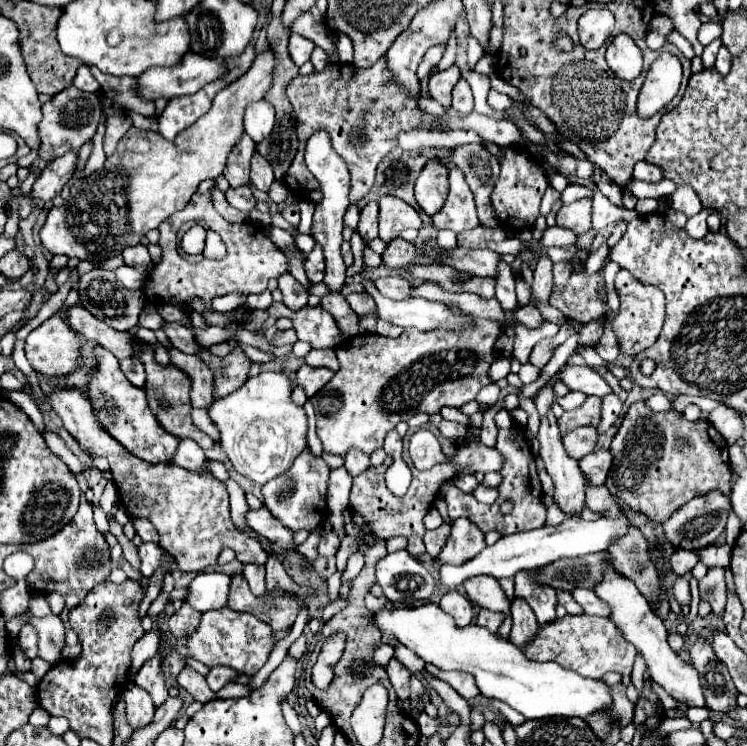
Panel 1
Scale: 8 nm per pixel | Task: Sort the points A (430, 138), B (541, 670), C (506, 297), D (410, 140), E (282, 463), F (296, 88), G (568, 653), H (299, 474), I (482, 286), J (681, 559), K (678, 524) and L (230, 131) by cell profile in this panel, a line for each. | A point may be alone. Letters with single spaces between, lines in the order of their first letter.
A D
B
C
E
F
G
H
I
J
K
L

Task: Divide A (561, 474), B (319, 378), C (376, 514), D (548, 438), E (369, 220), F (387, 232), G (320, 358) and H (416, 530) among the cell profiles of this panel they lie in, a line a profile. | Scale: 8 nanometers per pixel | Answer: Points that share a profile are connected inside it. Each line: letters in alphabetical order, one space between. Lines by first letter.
A D
B
C H
E
F
G

